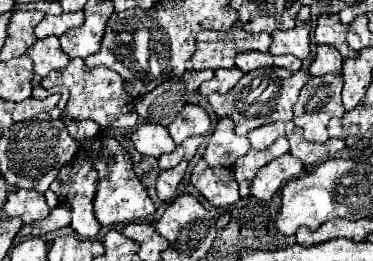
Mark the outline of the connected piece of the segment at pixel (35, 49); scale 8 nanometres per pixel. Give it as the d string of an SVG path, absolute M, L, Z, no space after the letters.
M47 36L37 40L29 50L27 56L33 60L33 86L39 86L41 80L57 68L65 68L69 64L67 54L63 54L57 36Z

